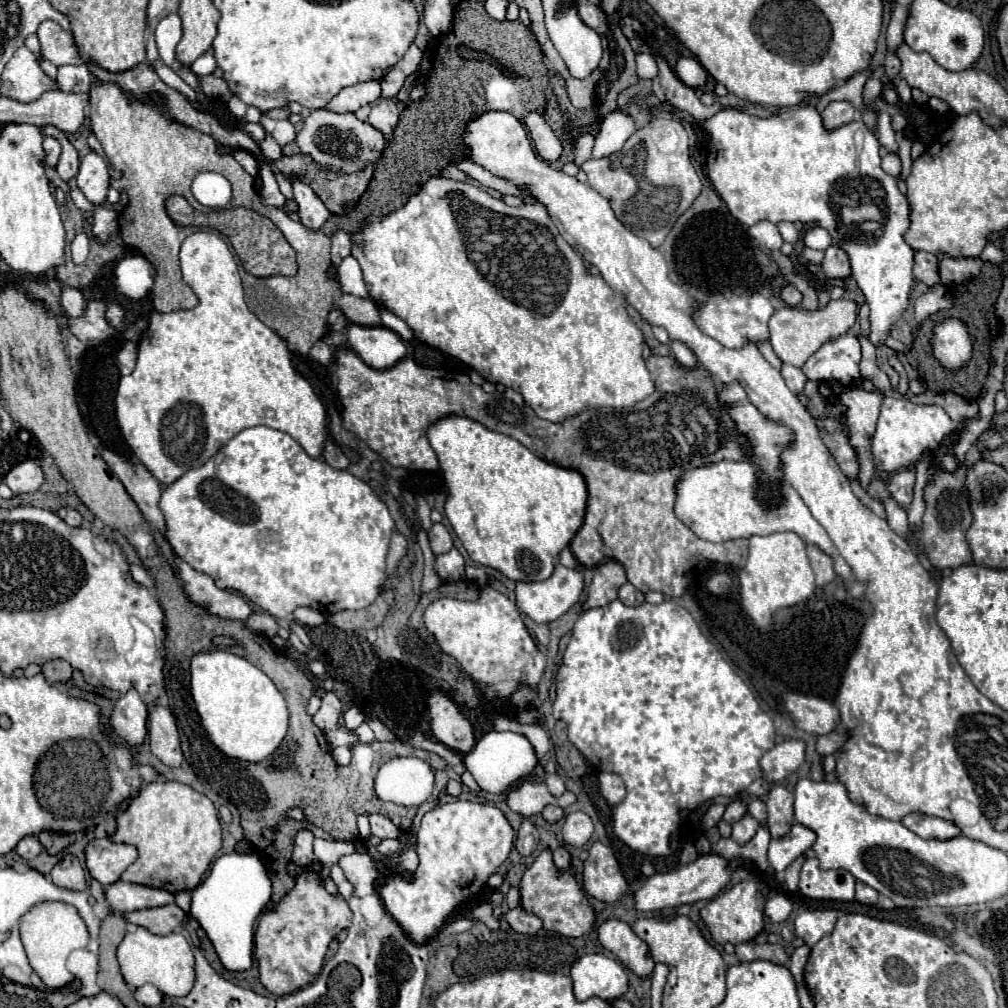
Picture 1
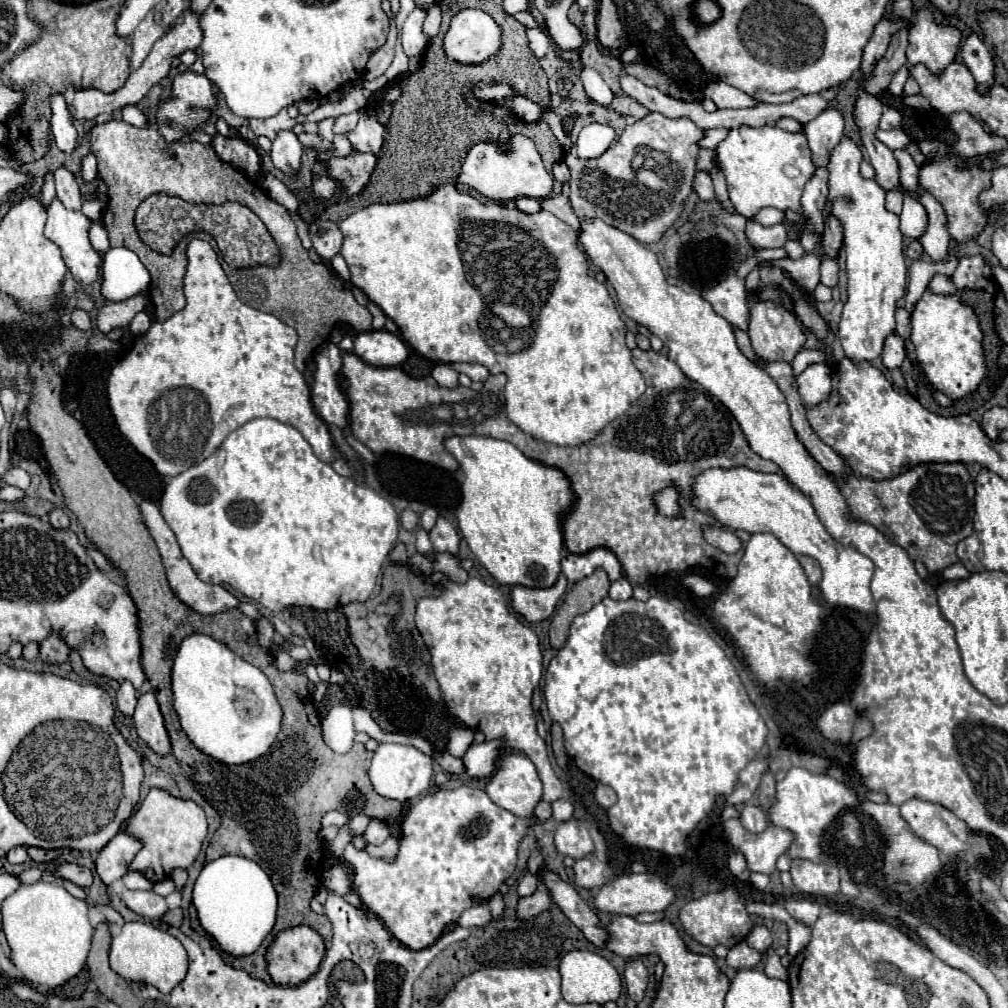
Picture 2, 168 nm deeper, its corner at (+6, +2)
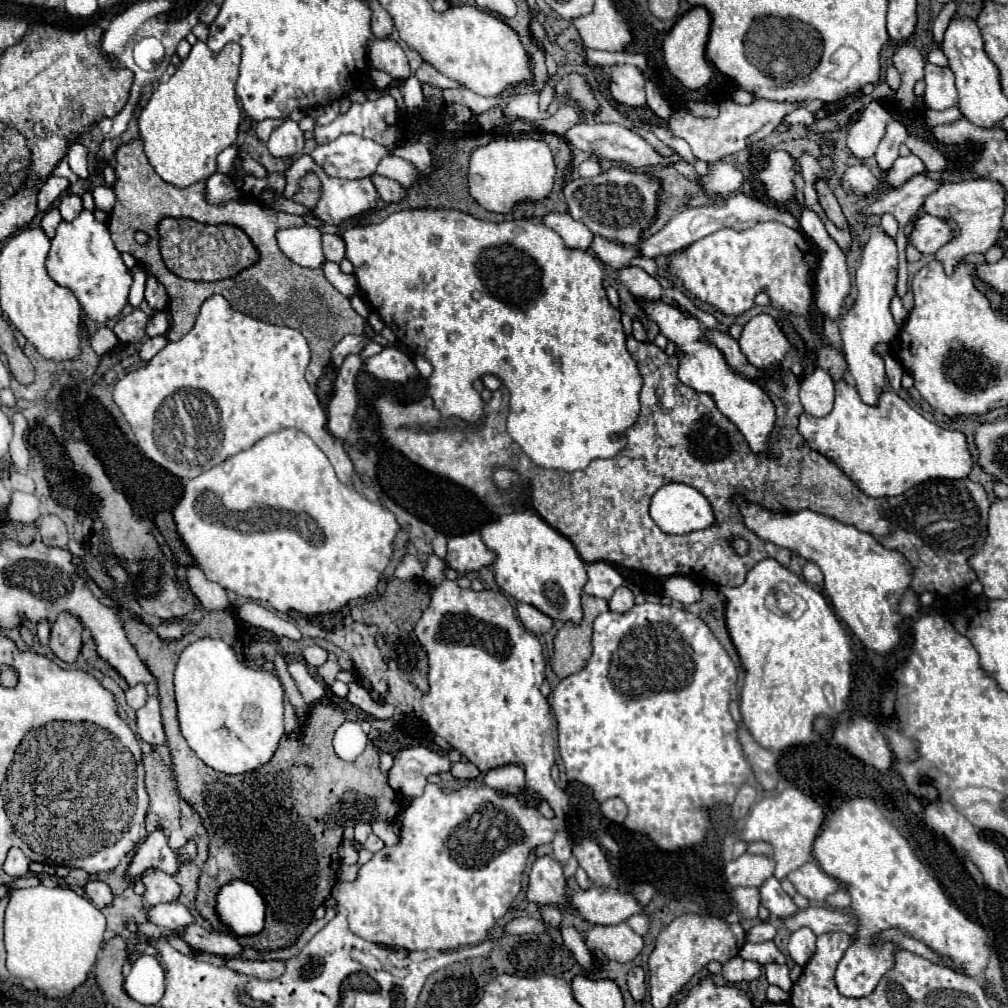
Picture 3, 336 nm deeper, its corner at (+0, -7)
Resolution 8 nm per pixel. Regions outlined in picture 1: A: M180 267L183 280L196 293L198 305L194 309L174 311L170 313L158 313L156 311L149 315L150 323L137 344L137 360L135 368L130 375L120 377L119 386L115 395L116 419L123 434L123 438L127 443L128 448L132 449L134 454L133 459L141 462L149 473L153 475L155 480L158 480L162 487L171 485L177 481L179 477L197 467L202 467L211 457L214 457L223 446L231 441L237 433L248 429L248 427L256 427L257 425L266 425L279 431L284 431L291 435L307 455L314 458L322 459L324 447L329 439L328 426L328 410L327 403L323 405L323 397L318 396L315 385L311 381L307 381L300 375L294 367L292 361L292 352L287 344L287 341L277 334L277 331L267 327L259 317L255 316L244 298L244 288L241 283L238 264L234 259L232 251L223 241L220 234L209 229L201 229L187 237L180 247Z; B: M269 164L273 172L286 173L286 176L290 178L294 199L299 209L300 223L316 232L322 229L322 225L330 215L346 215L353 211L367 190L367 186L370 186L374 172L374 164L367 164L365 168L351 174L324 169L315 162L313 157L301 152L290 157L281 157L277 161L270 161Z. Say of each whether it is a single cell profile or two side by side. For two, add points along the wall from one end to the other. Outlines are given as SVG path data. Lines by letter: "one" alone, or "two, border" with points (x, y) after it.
A: one
B: two, border (289, 177), (294, 173), (298, 174), (311, 187), (331, 214)

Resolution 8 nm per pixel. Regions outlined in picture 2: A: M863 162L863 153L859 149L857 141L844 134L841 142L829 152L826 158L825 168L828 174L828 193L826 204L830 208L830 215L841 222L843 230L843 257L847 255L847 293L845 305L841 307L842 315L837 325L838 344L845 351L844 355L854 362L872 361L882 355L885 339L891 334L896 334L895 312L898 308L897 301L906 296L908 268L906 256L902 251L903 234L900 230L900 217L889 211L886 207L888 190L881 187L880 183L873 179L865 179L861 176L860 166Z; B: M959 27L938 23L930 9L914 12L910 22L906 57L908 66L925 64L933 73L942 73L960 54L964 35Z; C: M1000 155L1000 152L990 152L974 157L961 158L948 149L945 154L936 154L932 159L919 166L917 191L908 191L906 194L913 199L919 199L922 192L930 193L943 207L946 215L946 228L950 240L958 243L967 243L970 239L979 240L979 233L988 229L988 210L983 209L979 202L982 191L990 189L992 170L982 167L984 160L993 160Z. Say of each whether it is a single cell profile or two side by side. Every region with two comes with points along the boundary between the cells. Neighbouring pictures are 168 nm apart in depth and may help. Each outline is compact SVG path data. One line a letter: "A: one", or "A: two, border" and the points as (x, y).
A: one
B: one
C: one

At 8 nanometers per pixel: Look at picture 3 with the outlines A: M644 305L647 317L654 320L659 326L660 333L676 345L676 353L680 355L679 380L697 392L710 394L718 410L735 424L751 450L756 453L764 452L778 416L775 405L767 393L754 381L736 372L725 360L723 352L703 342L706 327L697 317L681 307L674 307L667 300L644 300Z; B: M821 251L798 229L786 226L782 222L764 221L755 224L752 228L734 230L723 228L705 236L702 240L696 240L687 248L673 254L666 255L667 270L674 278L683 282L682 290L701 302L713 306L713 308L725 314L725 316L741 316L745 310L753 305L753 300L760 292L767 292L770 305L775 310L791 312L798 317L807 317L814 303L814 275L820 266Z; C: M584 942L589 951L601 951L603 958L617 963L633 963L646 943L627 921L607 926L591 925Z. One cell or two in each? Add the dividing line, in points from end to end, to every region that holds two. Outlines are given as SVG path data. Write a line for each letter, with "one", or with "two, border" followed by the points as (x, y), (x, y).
A: one
B: one
C: one

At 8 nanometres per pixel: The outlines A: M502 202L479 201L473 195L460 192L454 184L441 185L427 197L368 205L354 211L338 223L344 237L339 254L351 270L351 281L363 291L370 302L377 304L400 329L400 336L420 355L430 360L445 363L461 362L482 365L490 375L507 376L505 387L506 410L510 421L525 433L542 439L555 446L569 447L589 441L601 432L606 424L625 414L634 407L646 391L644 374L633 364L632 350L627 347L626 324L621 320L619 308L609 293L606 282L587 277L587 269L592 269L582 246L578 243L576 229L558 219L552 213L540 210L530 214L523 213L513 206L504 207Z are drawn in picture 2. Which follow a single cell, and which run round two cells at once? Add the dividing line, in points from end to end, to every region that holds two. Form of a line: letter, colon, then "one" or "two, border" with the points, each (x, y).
A: one

